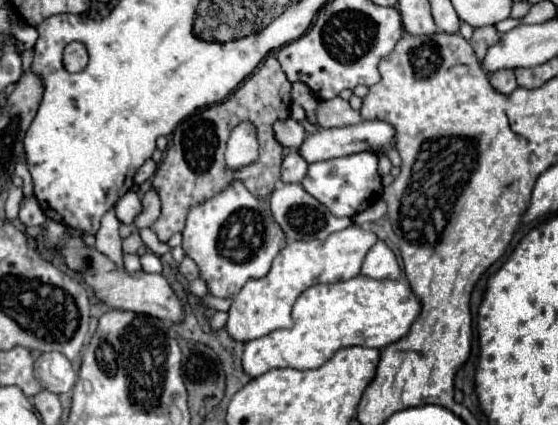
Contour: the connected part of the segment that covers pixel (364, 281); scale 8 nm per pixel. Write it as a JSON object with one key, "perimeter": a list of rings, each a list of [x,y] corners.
{"perimeter":[[[358,274],[350,280],[316,284],[304,290],[292,308],[292,318],[292,328],[280,328],[246,342],[242,356],[246,374],[256,378],[272,368],[318,368],[336,350],[346,346],[370,346],[382,350],[410,332],[412,324],[420,318],[420,300],[416,300],[412,288],[402,280],[374,280]]]}

